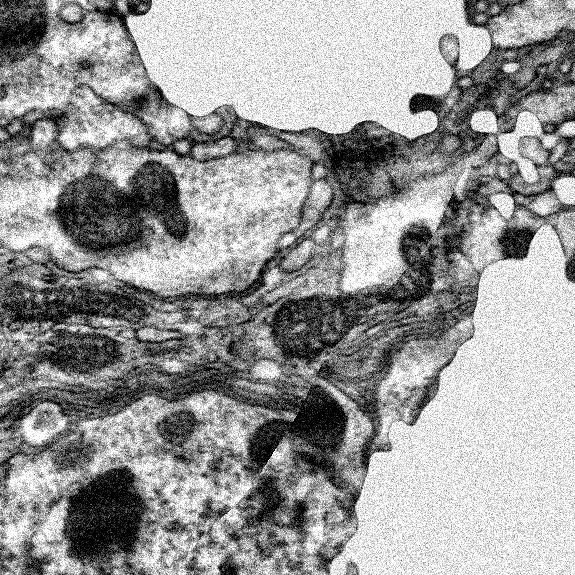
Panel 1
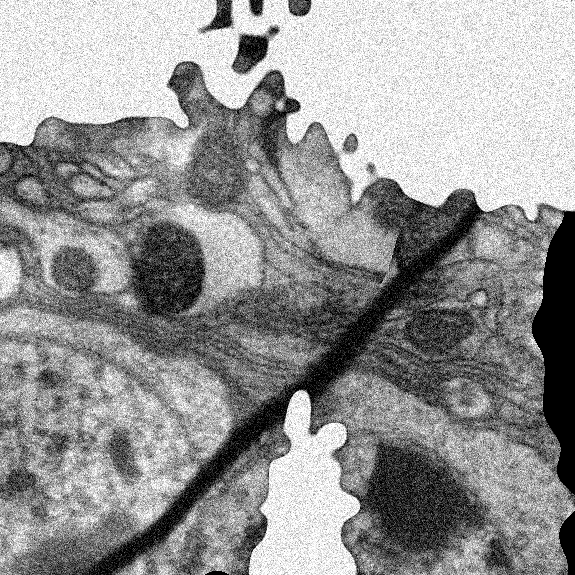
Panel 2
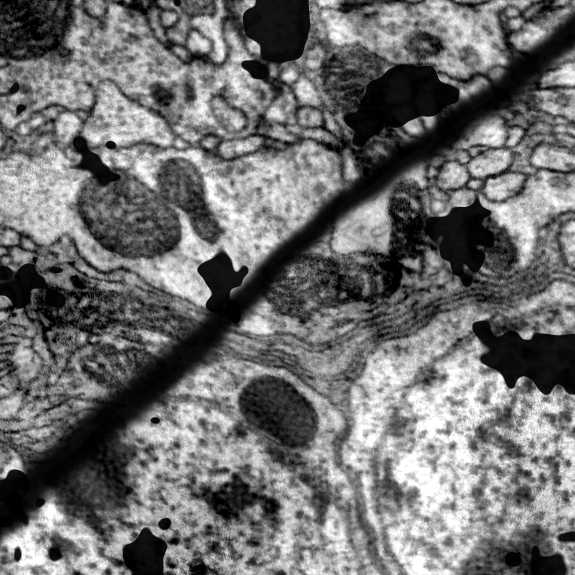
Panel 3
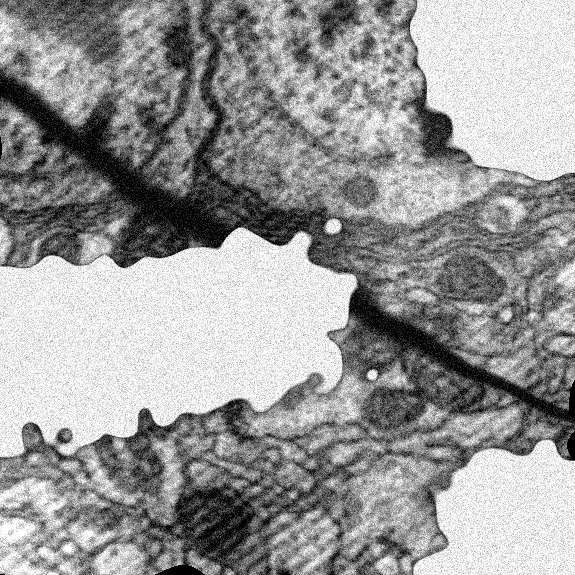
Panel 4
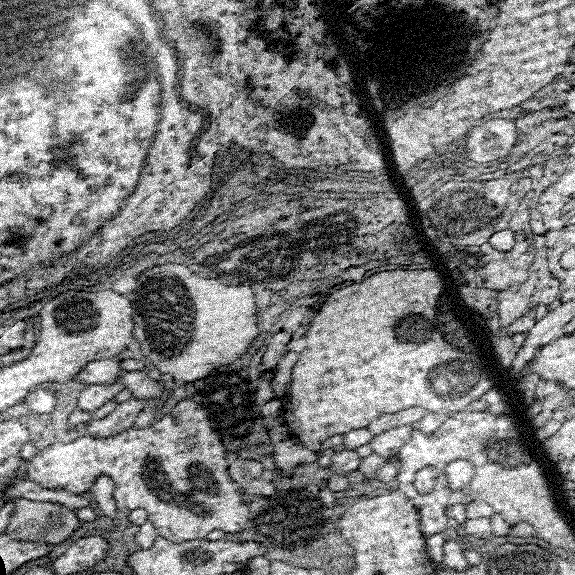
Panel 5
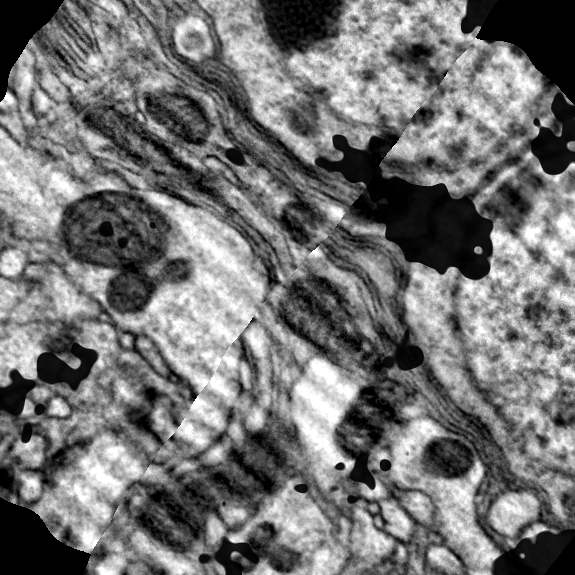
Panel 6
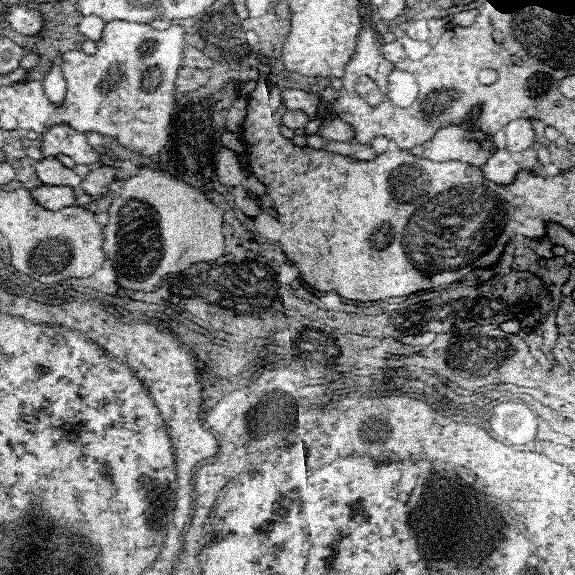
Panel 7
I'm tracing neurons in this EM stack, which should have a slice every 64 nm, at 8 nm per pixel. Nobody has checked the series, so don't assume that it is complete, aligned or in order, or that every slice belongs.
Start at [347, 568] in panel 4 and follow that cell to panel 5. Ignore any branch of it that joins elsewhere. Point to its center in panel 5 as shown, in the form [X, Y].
[453, 557]

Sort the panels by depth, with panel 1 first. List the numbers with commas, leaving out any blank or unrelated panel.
1, 3, 6, 7, 5, 2, 4

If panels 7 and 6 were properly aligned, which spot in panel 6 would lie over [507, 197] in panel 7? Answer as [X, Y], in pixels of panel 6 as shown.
[59, 223]

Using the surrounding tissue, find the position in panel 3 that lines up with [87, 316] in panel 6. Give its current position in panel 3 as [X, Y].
[164, 134]

